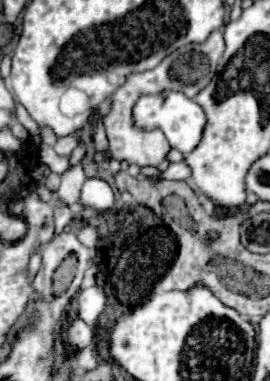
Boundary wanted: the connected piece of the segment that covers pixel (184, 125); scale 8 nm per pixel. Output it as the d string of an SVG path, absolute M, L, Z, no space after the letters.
M168 92L168 94L158 94L158 96L142 96L134 106L134 120L136 120L138 126L144 126L146 130L158 126L164 132L164 136L168 138L170 146L174 150L180 150L182 154L190 154L200 144L204 128L206 128L204 110L194 100L186 98L180 92Z

